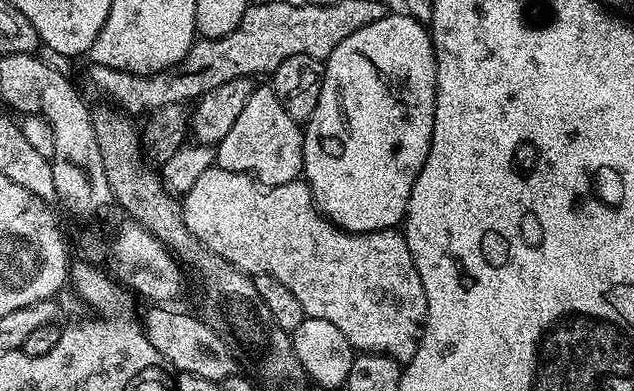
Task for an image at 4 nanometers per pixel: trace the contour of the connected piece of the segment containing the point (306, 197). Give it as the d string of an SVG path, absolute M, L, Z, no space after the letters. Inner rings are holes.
M211 166L182 196L183 220L213 253L229 261L246 275L264 275L281 281L301 301L301 309L308 319L329 321L341 329L341 334L356 352L372 355L388 355L401 365L407 364L417 353L419 338L423 335L423 323L427 319L425 285L421 285L421 273L409 253L407 236L398 230L371 231L367 235L355 235L340 231L334 223L327 222L315 206L311 189L302 178L285 185L265 185L251 175L242 175Z

